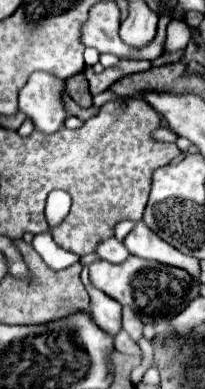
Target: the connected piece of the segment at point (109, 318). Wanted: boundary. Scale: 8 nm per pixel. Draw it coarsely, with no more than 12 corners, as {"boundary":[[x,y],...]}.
{"boundary":[[83,265],[82,283],[90,295],[98,327],[116,336],[120,331],[120,303],[90,283]]}

